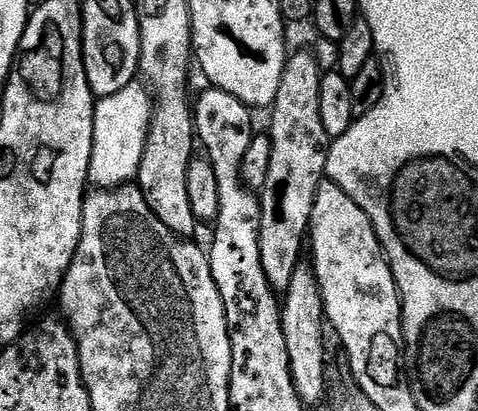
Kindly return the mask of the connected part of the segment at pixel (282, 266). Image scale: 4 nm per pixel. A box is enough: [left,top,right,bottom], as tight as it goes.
[259,50,329,284]

